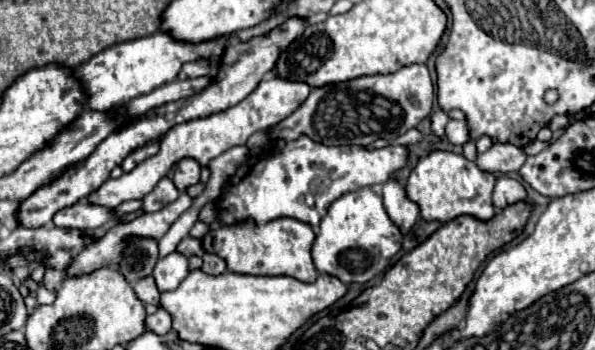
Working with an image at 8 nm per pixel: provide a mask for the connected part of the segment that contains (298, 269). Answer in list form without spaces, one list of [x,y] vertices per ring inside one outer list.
[[[281,217],[281,219],[273,219],[265,223],[265,227],[259,227],[255,223],[241,223],[241,225],[231,225],[231,227],[225,225],[211,231],[201,243],[205,251],[219,255],[227,263],[227,269],[233,273],[287,275],[303,283],[311,283],[319,275],[311,259],[313,241],[315,241],[315,233],[307,223]]]

